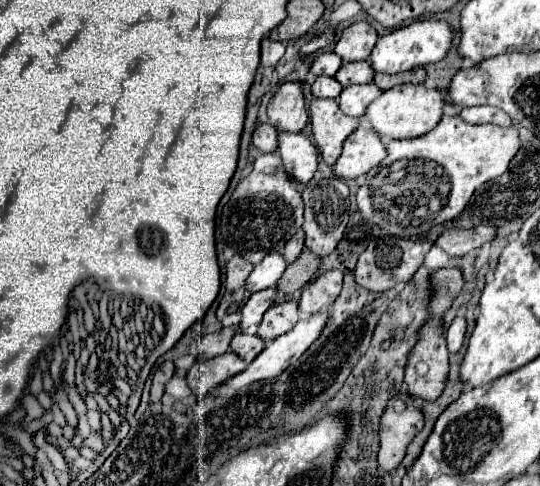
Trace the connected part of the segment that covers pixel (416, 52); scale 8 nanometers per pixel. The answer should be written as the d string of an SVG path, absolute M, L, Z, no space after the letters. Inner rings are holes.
M436 19L414 21L406 27L392 31L392 33L380 35L378 43L370 55L370 63L376 73L400 73L400 71L410 71L420 65L438 63L448 55L448 51L452 47L452 39L454 39L452 25L444 19L440 19L440 21L436 21Z

